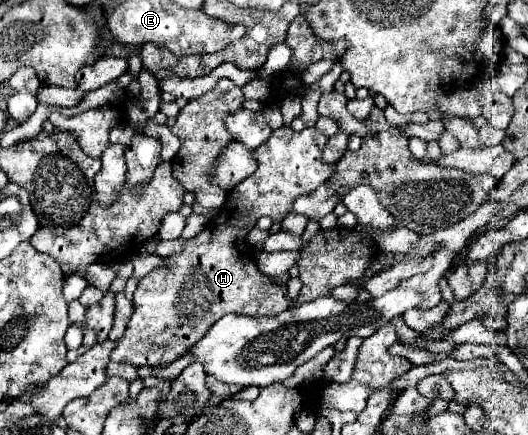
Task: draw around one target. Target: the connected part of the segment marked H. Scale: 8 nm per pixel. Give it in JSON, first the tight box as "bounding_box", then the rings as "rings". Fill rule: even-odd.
{"bounding_box":[117,126,335,366],"rings":[[[283,126],[275,130],[265,144],[253,150],[259,164],[257,172],[227,194],[225,206],[217,212],[219,218],[209,220],[205,230],[185,240],[183,250],[169,256],[171,266],[159,266],[139,280],[133,298],[135,312],[125,336],[117,342],[117,362],[165,366],[197,344],[223,314],[275,316],[291,306],[287,288],[275,284],[275,278],[269,278],[257,268],[245,238],[261,216],[283,220],[299,196],[317,190],[317,186],[333,176],[335,166],[325,166],[325,162],[321,162],[325,142],[327,136],[317,128],[293,132]]]}

